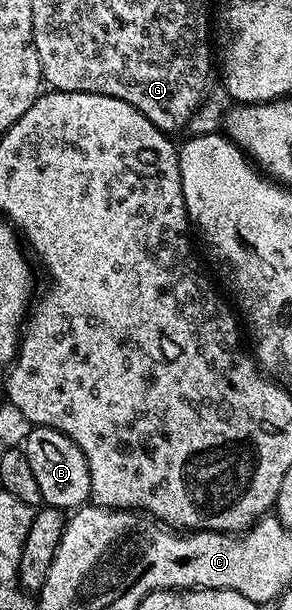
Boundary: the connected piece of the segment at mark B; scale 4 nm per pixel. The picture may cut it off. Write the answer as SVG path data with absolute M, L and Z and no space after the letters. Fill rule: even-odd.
M33 427L22 445L30 466L34 469L34 478L38 478L40 499L47 507L61 510L75 510L89 503L90 470L82 450L66 434L53 428Z

